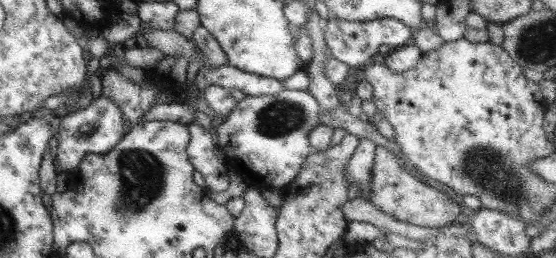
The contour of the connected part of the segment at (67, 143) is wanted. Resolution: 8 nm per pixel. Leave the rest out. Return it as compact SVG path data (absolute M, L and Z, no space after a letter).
M102 94L86 108L78 108L76 111L65 110L65 116L59 124L58 148L55 154L63 172L68 174L76 170L85 155L109 153L109 149L113 149L113 145L117 145L117 141L121 141L121 137L125 135L124 121L121 109Z

